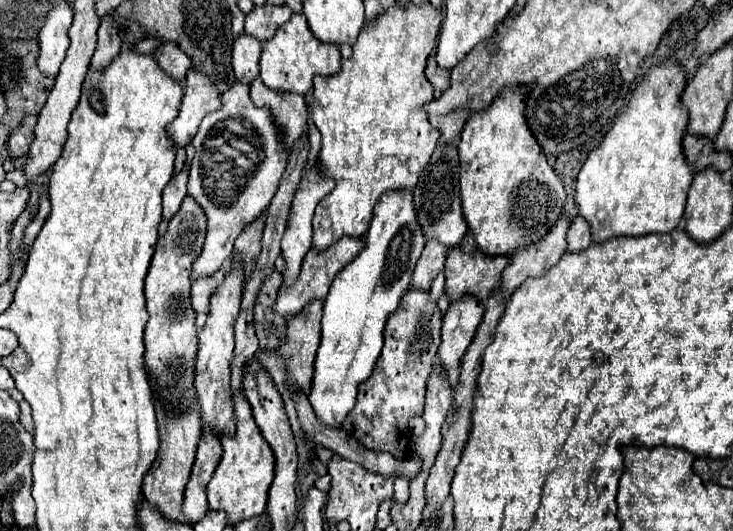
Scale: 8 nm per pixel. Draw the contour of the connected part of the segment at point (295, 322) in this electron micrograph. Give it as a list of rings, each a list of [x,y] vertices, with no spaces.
[[[311,300],[305,310],[301,310],[297,314],[297,318],[291,318],[287,320],[287,340],[281,342],[281,346],[273,352],[259,352],[257,354],[257,360],[263,364],[263,368],[271,374],[273,382],[277,384],[283,400],[285,400],[285,410],[287,410],[287,416],[289,416],[289,422],[291,422],[291,428],[293,428],[293,434],[297,438],[297,454],[299,454],[299,466],[303,466],[307,462],[307,458],[311,456],[313,448],[309,444],[305,444],[301,440],[301,436],[305,434],[299,426],[299,420],[297,420],[297,414],[293,410],[293,392],[297,390],[303,390],[303,392],[309,392],[311,388],[311,378],[313,378],[313,360],[315,360],[315,352],[319,348],[319,340],[321,340],[321,306],[323,306],[323,300]]]

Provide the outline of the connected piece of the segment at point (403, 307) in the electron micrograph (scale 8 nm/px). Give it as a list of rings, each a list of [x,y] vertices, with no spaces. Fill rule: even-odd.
[[[417,288],[405,292],[399,308],[389,314],[381,356],[377,358],[369,380],[359,386],[357,404],[343,422],[343,430],[365,448],[383,450],[397,458],[407,458],[407,422],[411,416],[421,416],[425,408],[425,384],[441,344],[441,318],[443,314],[437,308],[437,302],[431,300],[429,292]]]

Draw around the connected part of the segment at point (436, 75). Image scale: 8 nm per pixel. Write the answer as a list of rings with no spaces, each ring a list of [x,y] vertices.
[[[435,54],[429,56],[425,74],[427,74],[427,80],[435,86],[437,92],[445,92],[445,90],[451,86],[451,84],[449,84],[449,74],[451,74],[451,70],[443,70],[443,68],[439,68],[437,62],[435,62]]]

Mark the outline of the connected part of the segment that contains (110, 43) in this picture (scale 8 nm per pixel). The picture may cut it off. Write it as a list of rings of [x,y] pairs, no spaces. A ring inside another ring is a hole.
[[[105,16],[101,20],[101,26],[99,26],[99,42],[97,42],[97,50],[95,50],[93,60],[91,60],[91,68],[109,66],[119,50],[121,50],[119,28],[111,16]]]

